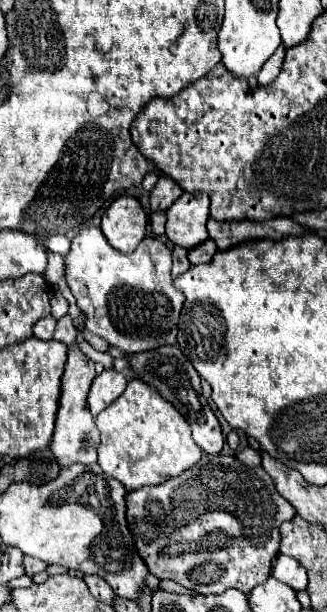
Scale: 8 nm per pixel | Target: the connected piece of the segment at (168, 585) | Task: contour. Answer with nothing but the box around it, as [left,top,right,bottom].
[160,580,198,596]

